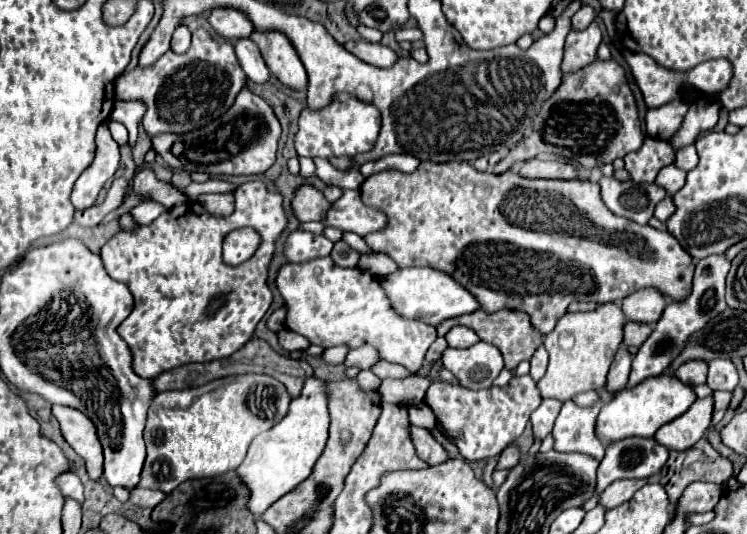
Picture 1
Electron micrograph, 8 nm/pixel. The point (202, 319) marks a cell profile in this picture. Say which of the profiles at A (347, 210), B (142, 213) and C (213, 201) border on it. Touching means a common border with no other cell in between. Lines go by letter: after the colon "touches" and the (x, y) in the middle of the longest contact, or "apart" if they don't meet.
A: apart
B: touches (152, 221)
C: touches (217, 215)

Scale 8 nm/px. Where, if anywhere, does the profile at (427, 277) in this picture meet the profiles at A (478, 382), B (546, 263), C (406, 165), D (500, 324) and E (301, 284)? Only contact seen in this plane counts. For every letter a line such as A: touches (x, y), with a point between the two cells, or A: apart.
A: apart
B: touches (448, 275)
C: apart
D: touches (457, 315)
E: touches (397, 311)

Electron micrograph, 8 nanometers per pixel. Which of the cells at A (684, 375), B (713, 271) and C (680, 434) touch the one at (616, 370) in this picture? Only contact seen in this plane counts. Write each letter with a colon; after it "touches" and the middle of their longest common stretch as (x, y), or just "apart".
A: apart
B: touches (629, 371)
C: apart

